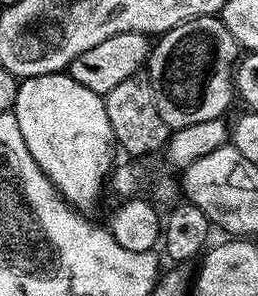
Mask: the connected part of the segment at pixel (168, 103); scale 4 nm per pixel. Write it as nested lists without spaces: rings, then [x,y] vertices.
[[[219,16],[190,19],[160,34],[151,46],[146,76],[154,87],[154,103],[158,107],[158,115],[162,115],[169,130],[225,116],[237,60],[236,40],[230,31],[226,31]]]

